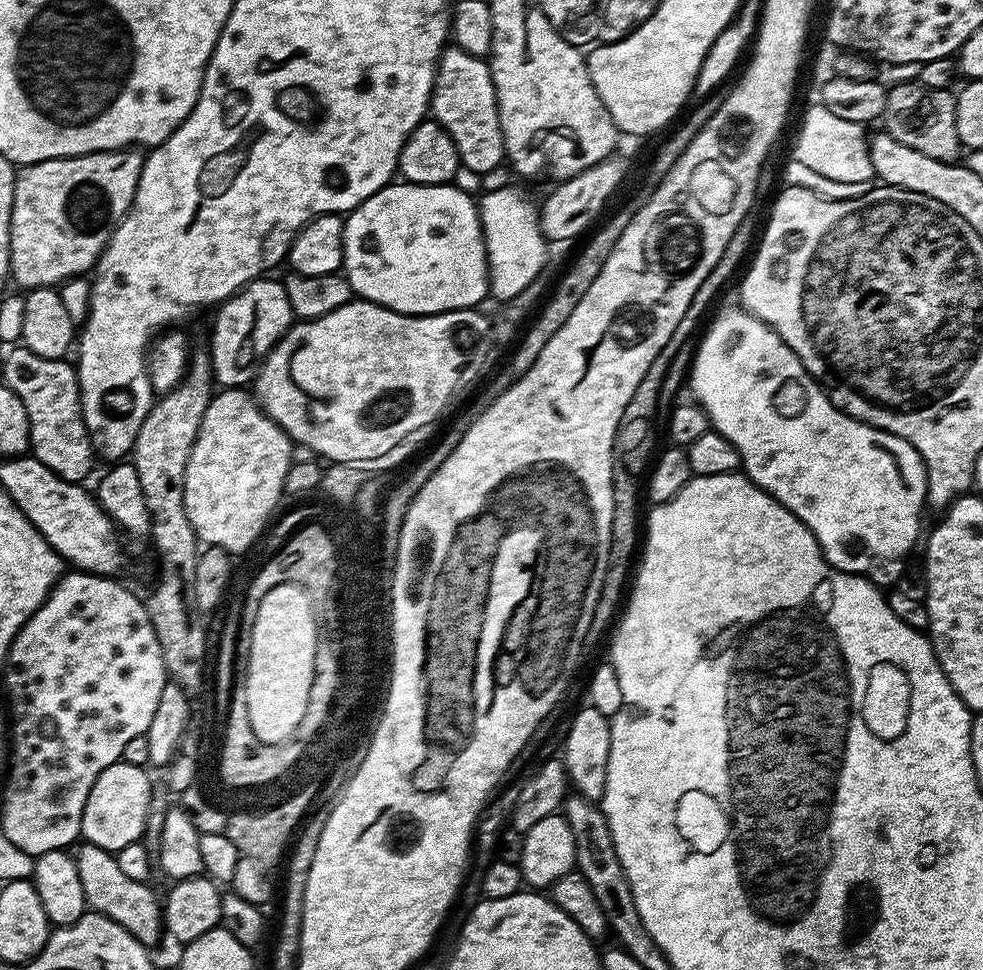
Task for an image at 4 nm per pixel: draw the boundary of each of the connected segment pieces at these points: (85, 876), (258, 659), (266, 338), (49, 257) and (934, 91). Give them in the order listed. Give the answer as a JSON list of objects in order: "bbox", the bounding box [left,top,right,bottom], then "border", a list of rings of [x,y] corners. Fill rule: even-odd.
[{"bbox":[74,843,166,946],"border":[[[81,843],[75,849],[74,855],[78,866],[78,879],[82,881],[85,905],[91,911],[118,922],[122,930],[134,934],[134,938],[138,938],[138,942],[142,942],[145,946],[158,943],[160,935],[163,937],[166,929],[162,900],[159,895],[156,897],[155,890],[150,886],[151,883],[134,882],[134,878],[122,874],[122,870],[118,870],[115,855],[93,844]]]},{"bbox":[246,584,318,746],"border":[[[298,584],[274,586],[266,594],[254,618],[253,634],[250,638],[249,658],[246,661],[246,705],[254,734],[262,743],[280,746],[295,737],[296,728],[302,722],[314,682],[317,660],[318,623],[312,613],[314,601],[305,588]]]},{"bbox":[212,274,294,388],"border":[[[265,274],[258,280],[251,280],[245,288],[240,288],[230,299],[224,301],[215,309],[216,321],[212,324],[212,374],[217,385],[224,388],[244,388],[255,381],[257,369],[264,363],[270,350],[288,333],[294,323],[294,315],[286,290],[279,279],[271,280],[271,275]]]},{"bbox":[10,147,145,290],"border":[[[139,147],[116,148],[112,152],[91,152],[61,160],[43,160],[21,167],[16,173],[14,200],[10,214],[10,273],[20,290],[59,286],[73,276],[95,269],[102,250],[116,225],[132,205],[145,153]]]},{"bbox":[882,82,961,164],"border":[[[919,82],[891,85],[882,124],[895,140],[902,142],[902,146],[910,146],[910,150],[918,150],[918,154],[926,154],[926,158],[938,158],[947,164],[961,159],[956,97],[948,88],[928,88]]]}]

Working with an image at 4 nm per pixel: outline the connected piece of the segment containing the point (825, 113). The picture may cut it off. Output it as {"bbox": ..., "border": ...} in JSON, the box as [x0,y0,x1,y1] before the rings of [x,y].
{"bbox":[790,102,874,182],"border":[[[815,102],[804,112],[800,120],[800,133],[796,136],[796,145],[790,153],[791,159],[822,174],[835,182],[866,182],[872,180],[874,173],[870,154],[868,153],[869,137],[864,136],[865,125],[858,122],[846,122],[846,118],[838,118],[834,110],[824,107],[823,103]]]}

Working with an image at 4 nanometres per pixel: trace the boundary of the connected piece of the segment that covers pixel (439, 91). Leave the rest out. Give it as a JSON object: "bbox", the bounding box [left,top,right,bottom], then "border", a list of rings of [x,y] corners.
{"bbox":[430,46,506,174],"border":[[[455,46],[445,47],[436,64],[436,81],[432,87],[430,112],[436,123],[446,130],[446,134],[450,134],[463,167],[482,174],[505,163],[506,153],[498,102],[492,70],[487,59],[466,54],[466,50]]]}

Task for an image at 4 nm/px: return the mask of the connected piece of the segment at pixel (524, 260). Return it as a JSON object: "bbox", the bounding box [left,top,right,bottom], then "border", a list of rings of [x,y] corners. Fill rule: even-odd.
{"bbox":[479,186,549,301],"border":[[[516,186],[490,190],[479,197],[480,225],[488,255],[488,291],[500,301],[508,301],[522,293],[526,286],[539,277],[544,264],[549,263],[549,241],[540,229],[537,205],[531,204]]]}

